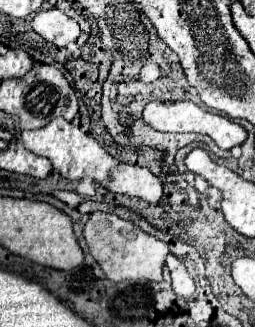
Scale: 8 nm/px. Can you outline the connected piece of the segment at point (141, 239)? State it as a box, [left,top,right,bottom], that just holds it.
[84,212,170,282]

